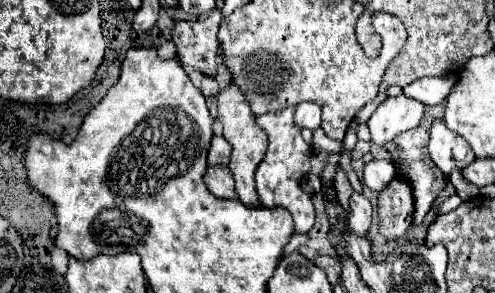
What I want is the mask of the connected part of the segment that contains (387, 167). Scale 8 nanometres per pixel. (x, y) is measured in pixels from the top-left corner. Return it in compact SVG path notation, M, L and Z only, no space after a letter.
M372 160L364 166L364 184L374 192L382 192L390 184L394 174L396 174L396 170L394 170L392 162Z

